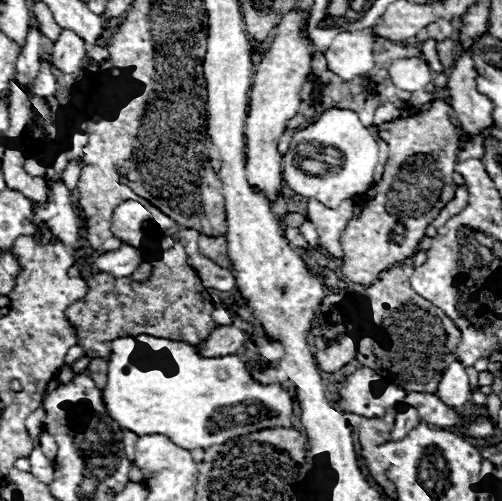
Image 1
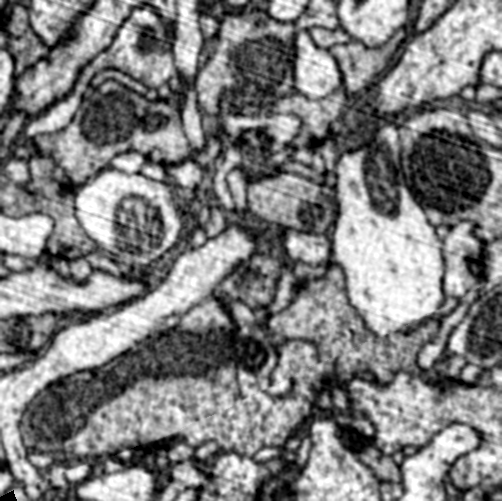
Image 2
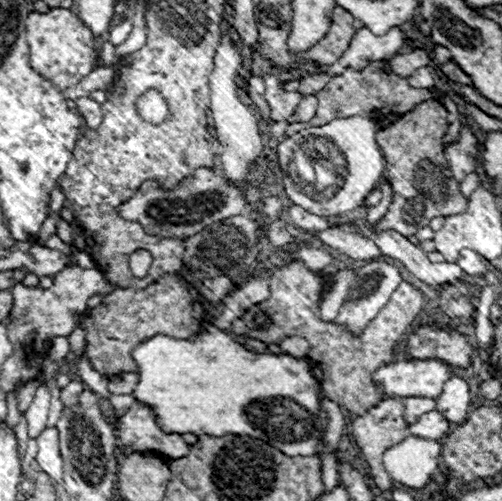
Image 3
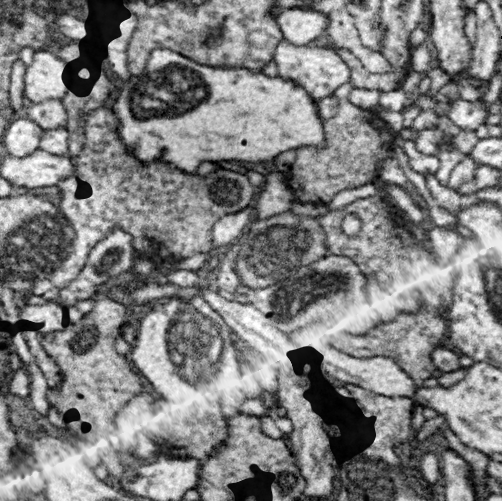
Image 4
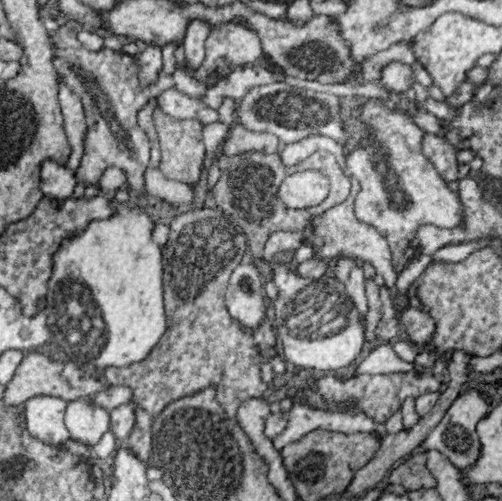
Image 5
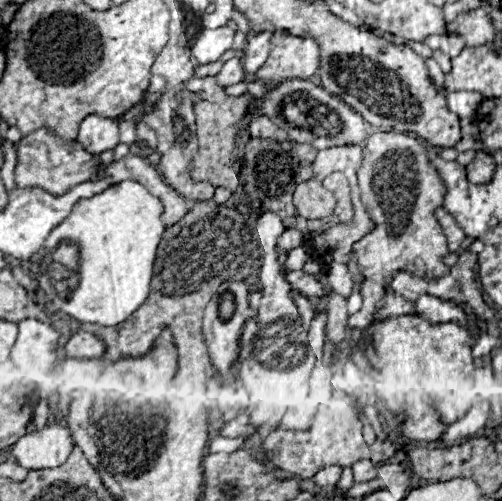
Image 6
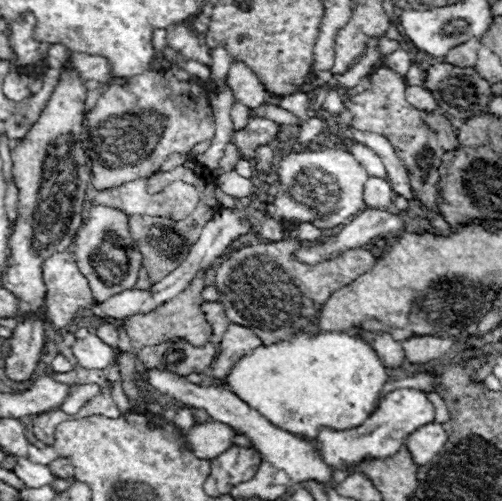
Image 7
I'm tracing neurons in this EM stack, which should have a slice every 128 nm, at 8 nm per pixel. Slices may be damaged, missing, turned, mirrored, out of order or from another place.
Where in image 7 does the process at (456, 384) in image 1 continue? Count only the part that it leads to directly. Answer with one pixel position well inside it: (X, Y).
(401, 412)

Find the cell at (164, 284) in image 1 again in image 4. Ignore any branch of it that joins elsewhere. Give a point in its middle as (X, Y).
(355, 140)

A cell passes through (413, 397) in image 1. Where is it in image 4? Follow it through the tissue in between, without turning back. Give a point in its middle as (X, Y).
(50, 114)

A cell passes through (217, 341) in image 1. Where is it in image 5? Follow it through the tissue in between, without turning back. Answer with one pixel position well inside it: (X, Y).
(247, 306)

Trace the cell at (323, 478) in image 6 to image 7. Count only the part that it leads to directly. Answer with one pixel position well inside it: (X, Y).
(418, 96)

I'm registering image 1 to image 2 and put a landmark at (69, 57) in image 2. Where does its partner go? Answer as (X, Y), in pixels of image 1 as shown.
(494, 168)

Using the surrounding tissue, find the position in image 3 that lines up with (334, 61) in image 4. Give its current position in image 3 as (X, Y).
(128, 424)

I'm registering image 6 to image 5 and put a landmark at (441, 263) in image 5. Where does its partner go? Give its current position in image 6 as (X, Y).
(410, 325)

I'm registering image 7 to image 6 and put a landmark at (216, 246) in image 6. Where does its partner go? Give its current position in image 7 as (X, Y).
(251, 288)

